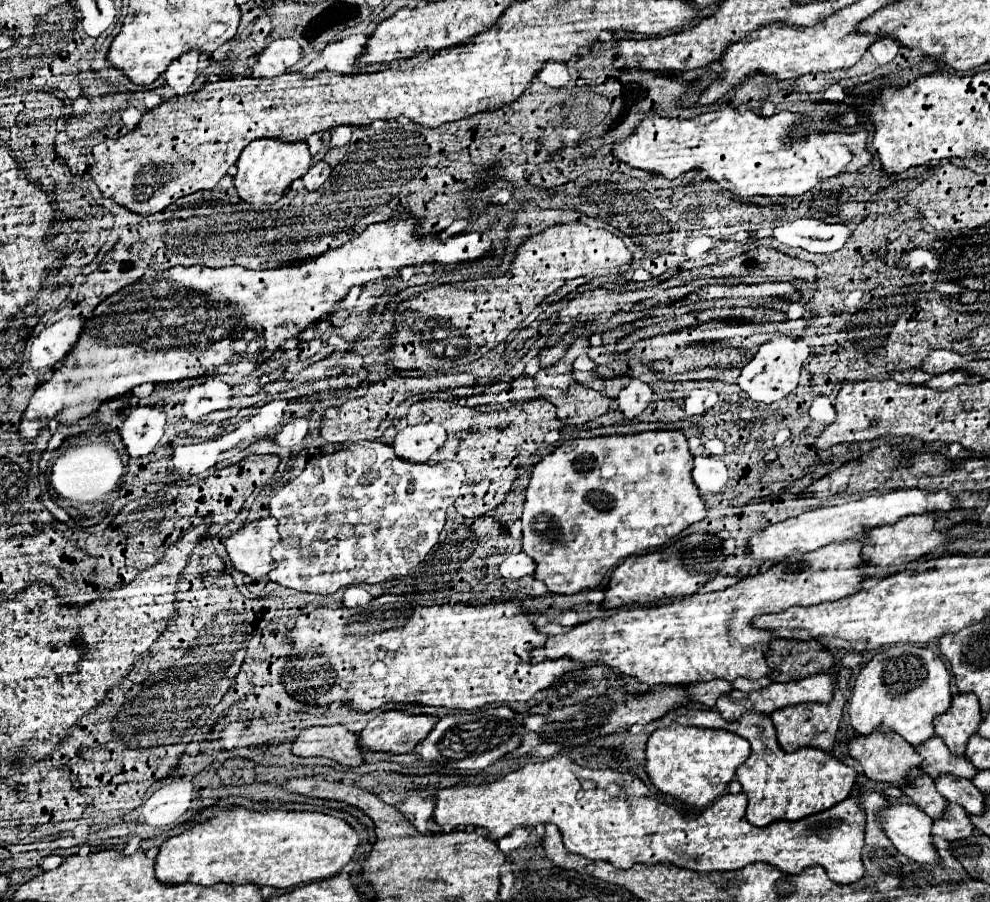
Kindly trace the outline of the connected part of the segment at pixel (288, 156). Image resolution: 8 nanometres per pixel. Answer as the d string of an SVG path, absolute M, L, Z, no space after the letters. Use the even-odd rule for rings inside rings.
M255 139L251 141L239 161L237 161L237 175L235 175L235 189L237 195L253 205L263 205L263 203L275 203L283 197L287 187L303 177L313 163L313 157L309 153L307 143L283 143L281 139Z

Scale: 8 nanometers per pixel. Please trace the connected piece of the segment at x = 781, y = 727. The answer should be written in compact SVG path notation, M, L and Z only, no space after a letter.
M835 687L835 695L829 703L803 703L803 705L791 705L791 707L783 707L783 709L773 711L769 715L769 719L775 723L779 745L787 753L793 753L801 747L817 747L823 751L831 751L833 743L835 743L837 729L839 729L843 705L845 705L845 699L843 699L841 691Z

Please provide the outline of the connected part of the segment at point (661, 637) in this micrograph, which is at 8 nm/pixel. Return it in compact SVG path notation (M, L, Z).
M845 541L845 543L825 545L823 549L817 549L813 553L793 553L789 559L769 567L765 573L745 577L741 583L727 587L723 591L695 593L691 597L665 605L619 609L615 615L607 619L593 619L573 627L563 635L547 637L547 641L541 647L531 651L531 663L541 663L545 659L561 659L561 657L569 657L585 665L601 663L623 675L631 675L647 685L665 683L665 685L685 687L691 683L711 681L711 679L735 681L737 677L747 677L747 679L767 677L771 669L767 667L765 661L765 649L769 647L773 635L769 631L755 629L751 625L751 619L761 613L779 613L793 605L805 607L805 605L817 605L853 595L855 591L861 589L861 583L865 579L867 565L861 561L861 547L863 547L861 541Z

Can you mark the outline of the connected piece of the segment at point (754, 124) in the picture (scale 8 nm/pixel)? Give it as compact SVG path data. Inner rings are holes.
M729 105L713 111L707 123L699 123L699 117L671 119L647 115L627 139L613 143L611 153L629 167L657 173L665 179L677 179L691 169L703 169L711 181L717 181L723 189L743 197L797 197L813 189L821 179L829 179L845 171L857 171L859 167L871 163L871 153L865 145L861 145L861 149L853 149L853 135L849 133L813 133L803 141L789 143L787 133L797 123L801 123L801 115L789 111L761 117L751 111L739 113Z

